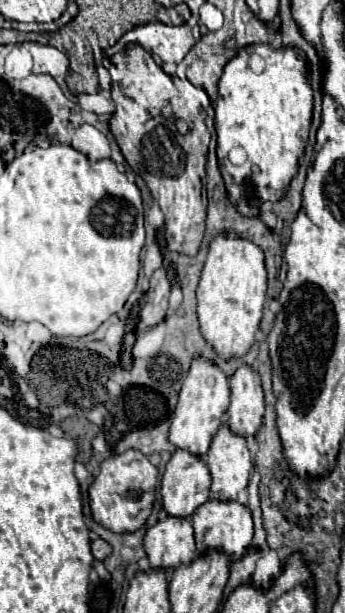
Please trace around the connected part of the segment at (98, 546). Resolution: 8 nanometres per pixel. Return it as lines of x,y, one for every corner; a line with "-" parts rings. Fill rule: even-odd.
96,538
96,540
92,542
92,554
94,554
96,560
104,560
106,556
110,556
110,552
112,552
112,548
110,548
108,542
104,542
104,540
100,540
100,538

